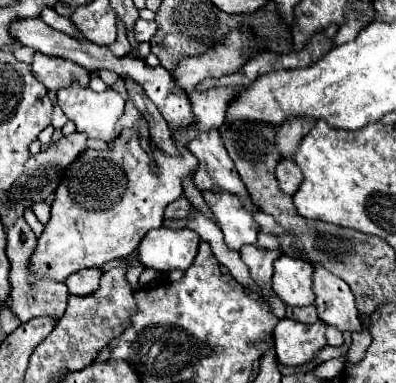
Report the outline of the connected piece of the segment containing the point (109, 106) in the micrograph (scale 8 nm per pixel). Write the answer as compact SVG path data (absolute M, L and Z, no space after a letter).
M73 84L69 88L63 88L57 92L57 104L61 106L61 110L65 112L65 116L75 122L77 132L87 134L89 138L97 138L103 142L111 142L119 136L119 132L115 130L119 118L123 116L123 108L125 108L125 100L111 88L107 88L105 92L93 92L91 88L81 88L79 84Z

